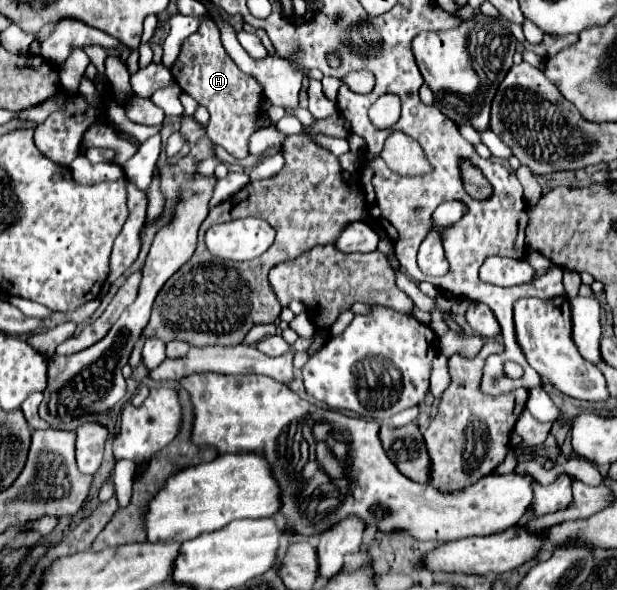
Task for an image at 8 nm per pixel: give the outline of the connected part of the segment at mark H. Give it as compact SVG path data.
M205 19L197 33L189 35L181 43L181 51L171 65L171 73L175 83L189 93L199 105L207 107L211 113L211 121L207 125L207 135L213 143L221 145L227 153L237 159L247 157L247 143L251 133L255 131L255 119L261 115L263 103L263 89L261 85L245 75L233 59L227 55L221 43L221 33L217 25Z

